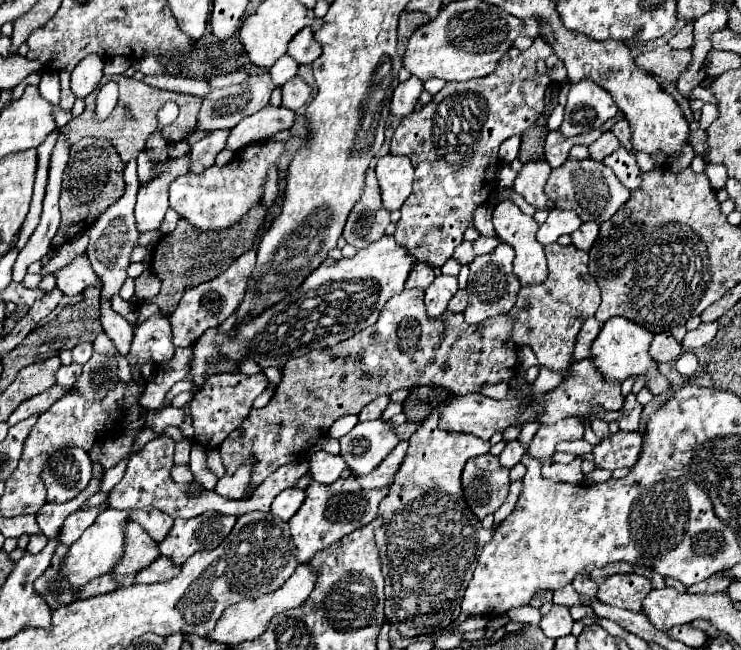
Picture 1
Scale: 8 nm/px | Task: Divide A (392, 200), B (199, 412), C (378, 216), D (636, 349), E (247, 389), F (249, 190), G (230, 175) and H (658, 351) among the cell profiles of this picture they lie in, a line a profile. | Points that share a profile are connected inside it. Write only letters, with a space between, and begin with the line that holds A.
A
B E
C
D
F G
H

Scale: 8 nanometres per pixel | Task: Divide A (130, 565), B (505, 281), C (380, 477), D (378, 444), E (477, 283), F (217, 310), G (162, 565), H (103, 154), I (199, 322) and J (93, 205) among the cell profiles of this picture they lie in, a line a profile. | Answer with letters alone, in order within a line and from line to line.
A
B E
C
D
F I
G
H J

